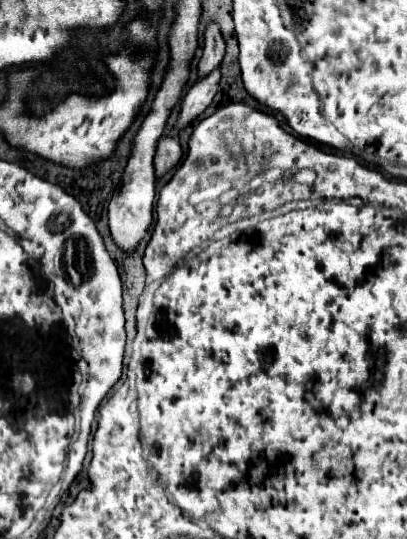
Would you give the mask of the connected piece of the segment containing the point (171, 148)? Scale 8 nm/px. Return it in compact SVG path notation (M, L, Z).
M163 136L159 140L159 146L157 146L157 156L155 156L155 170L157 170L157 176L163 176L169 168L173 168L179 158L181 158L183 150L181 150L181 142L177 136Z

